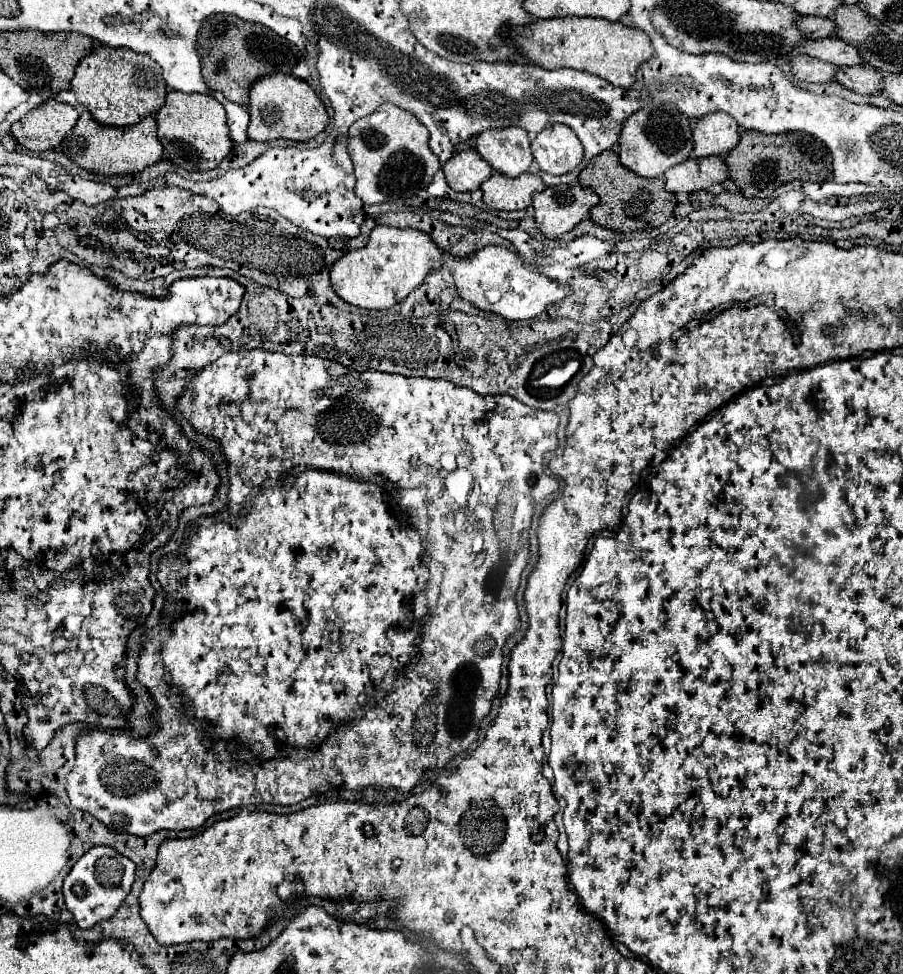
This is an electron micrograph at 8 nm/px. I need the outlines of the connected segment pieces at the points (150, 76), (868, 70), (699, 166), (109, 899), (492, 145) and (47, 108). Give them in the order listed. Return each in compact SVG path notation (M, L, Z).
M96 45L90 55L86 55L72 79L72 91L80 105L84 105L92 117L102 125L136 125L148 115L154 115L166 97L166 83L162 71L146 53L134 53L132 49L114 49L106 45Z
M856 65L856 67L838 67L838 71L834 73L834 81L838 81L840 85L848 87L850 91L856 93L878 93L880 91L880 81L882 81L882 73L876 71L870 65Z
M688 157L688 161L682 161L664 173L666 189L670 193L694 193L710 189L714 183L722 183L726 177L726 163L720 157Z
M92 847L78 859L72 871L64 877L62 893L66 907L74 915L80 929L90 929L102 921L108 921L118 911L134 883L134 869L136 865L130 859L110 847Z
M520 127L482 131L476 137L476 151L492 165L492 169L510 177L526 173L534 161L528 133Z
M48 99L16 121L10 131L24 149L48 151L60 145L60 141L74 127L76 119L78 113L72 105Z

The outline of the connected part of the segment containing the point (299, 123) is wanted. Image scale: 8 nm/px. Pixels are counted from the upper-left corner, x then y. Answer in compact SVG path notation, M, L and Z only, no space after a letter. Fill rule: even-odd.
M266 75L254 81L250 87L250 125L248 125L248 139L254 141L272 141L278 137L292 139L292 141L306 141L316 137L324 131L328 123L328 115L320 97L312 91L312 87L292 75Z

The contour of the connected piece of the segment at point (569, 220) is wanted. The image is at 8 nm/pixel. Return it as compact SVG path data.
M580 185L546 187L532 199L536 225L548 239L562 237L566 231L586 219L590 207L596 203L598 195Z

